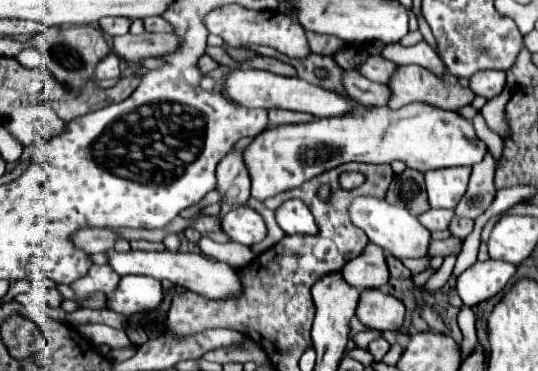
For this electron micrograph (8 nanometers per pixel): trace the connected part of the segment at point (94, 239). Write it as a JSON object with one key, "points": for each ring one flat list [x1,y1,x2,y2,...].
{"points":[[82,228,82,230,76,230,72,236,72,244,86,254,104,252,106,248,112,248,116,240,118,236,106,228]]}

